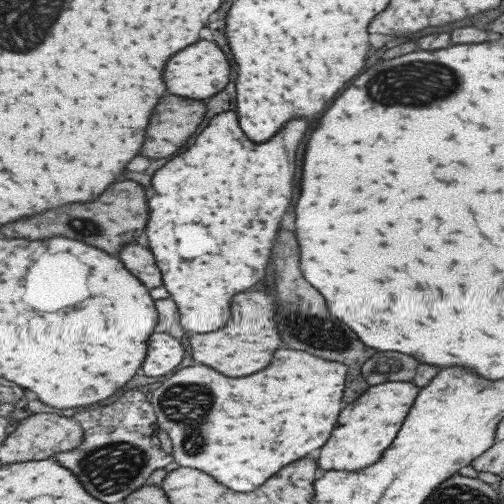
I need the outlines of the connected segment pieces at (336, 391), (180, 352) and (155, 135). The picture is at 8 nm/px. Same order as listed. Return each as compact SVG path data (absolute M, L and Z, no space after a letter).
M277 350L277 358L273 362L273 366L269 366L269 370L263 370L261 374L251 374L249 378L229 378L217 370L213 370L211 366L189 366L183 368L177 372L177 374L171 375L169 378L162 381L161 385L156 388L153 392L149 393L150 401L153 402L154 409L157 413L158 424L157 426L161 428L168 437L171 436L173 440L173 454L175 454L175 460L183 466L191 466L191 468L199 468L207 474L211 474L213 478L217 478L221 484L229 486L231 490L235 492L253 492L257 490L259 486L263 486L271 476L275 476L281 468L305 458L307 454L311 454L313 450L321 448L333 426L335 426L335 420L337 420L337 414L341 410L341 398L343 398L343 376L345 376L345 368L343 364L339 362L329 362L329 360L323 360L323 358L317 358L317 356L311 356L311 354L305 354L301 350Z
M155 332L149 342L148 358L143 366L145 375L162 378L173 372L187 356L180 339L166 333Z
M177 94L167 96L157 114L153 114L153 126L149 126L149 142L145 142L143 156L167 158L187 144L205 120L207 105L201 100L181 98Z

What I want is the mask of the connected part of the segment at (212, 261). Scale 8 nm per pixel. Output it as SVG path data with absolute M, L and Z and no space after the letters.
M227 112L215 118L185 154L173 158L155 174L153 188L157 194L151 198L153 222L149 222L147 236L157 264L163 270L165 286L181 308L181 322L187 332L208 334L225 328L231 320L233 296L265 280L273 242L277 240L281 222L295 198L295 176L299 168L295 154L299 142L305 140L305 130L305 120L293 122L293 126L287 126L277 134L273 142L255 144L245 136L239 116Z

